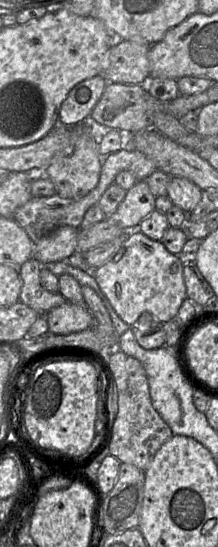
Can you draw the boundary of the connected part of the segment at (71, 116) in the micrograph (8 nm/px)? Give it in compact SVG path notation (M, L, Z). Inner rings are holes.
M97 75L75 85L62 102L58 116L59 124L76 126L86 122L107 84L103 75Z

